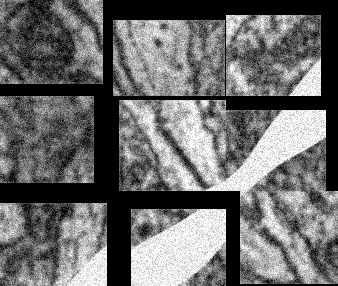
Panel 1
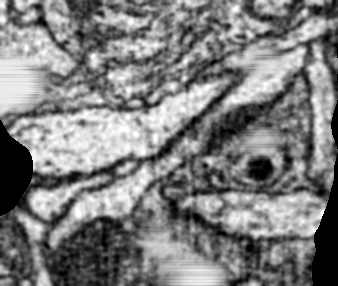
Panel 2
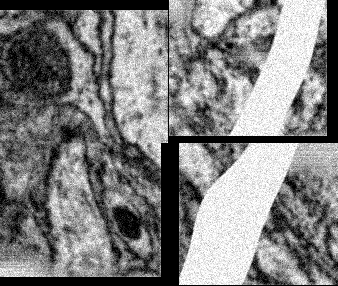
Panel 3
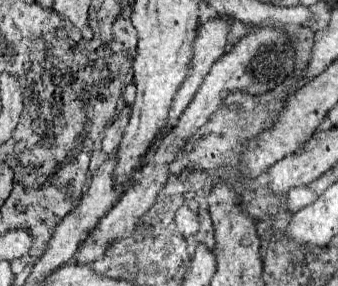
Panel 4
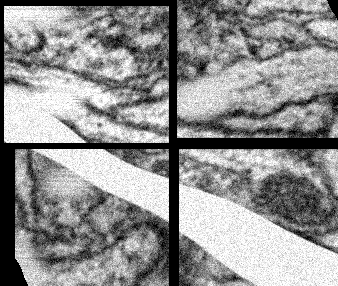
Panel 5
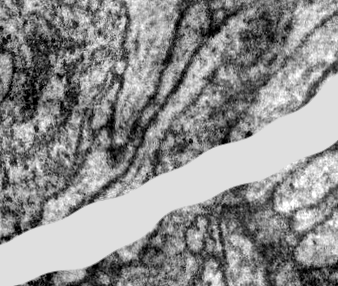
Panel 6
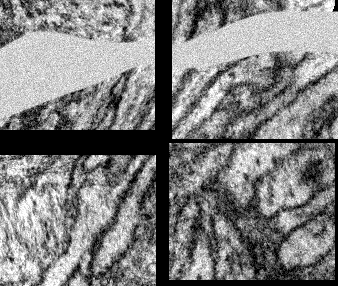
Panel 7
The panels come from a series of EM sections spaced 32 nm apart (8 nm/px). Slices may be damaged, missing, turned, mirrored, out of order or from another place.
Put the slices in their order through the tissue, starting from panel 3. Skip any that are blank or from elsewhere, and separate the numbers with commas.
3, 2, 1, 5, 4, 6, 7

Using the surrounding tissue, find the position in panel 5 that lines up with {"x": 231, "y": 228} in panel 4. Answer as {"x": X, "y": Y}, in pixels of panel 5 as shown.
{"x": 117, "y": 265}

